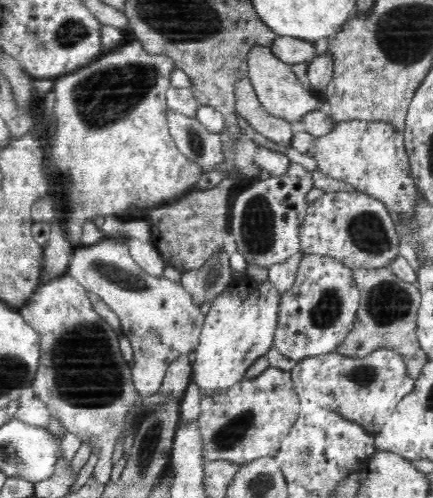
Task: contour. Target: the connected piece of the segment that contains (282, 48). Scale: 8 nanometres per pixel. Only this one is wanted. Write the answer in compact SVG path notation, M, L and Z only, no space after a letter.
M277 36L270 48L280 61L290 66L302 62L308 63L320 50L320 46L313 42L307 42L306 40L290 36Z

